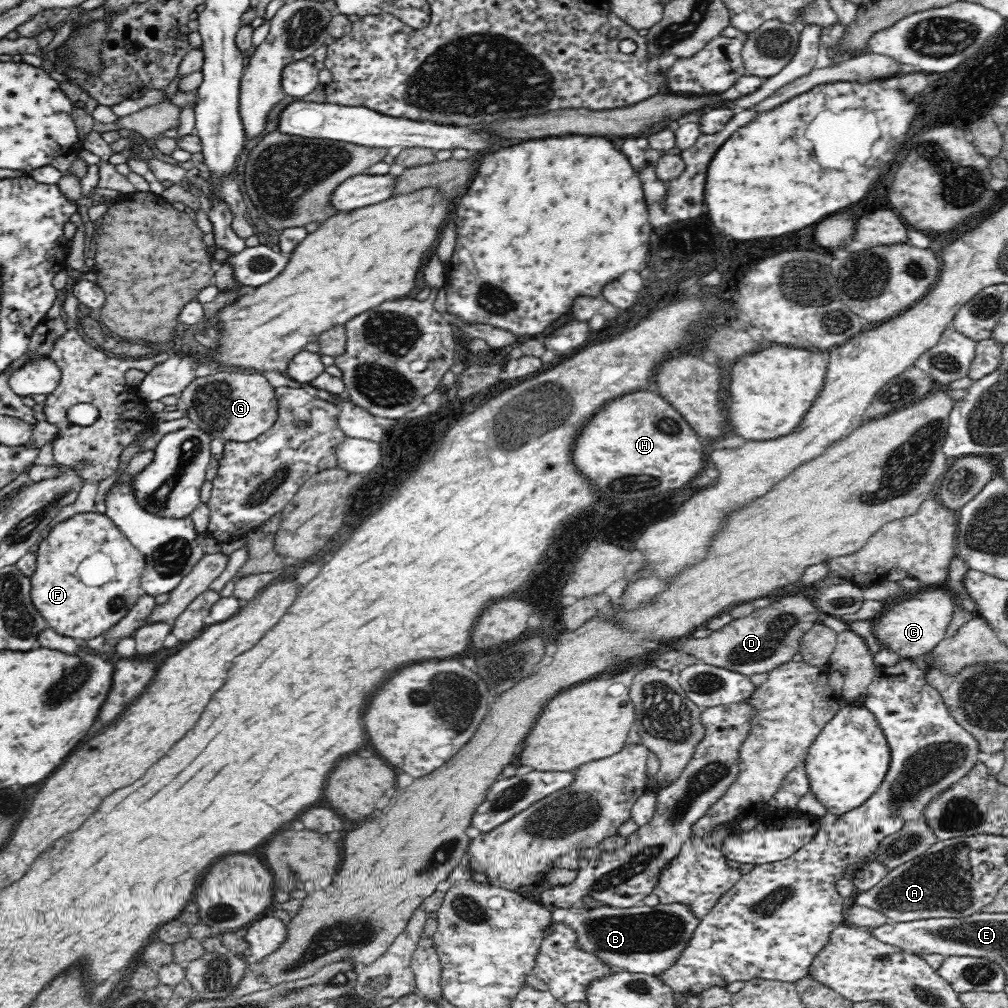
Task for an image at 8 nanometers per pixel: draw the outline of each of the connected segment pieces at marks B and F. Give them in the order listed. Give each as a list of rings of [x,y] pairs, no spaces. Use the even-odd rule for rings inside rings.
[[[641,904],[632,908],[599,907],[592,910],[584,908],[558,908],[552,909],[552,924],[566,924],[577,935],[580,949],[592,953],[595,958],[620,970],[633,973],[644,973],[657,977],[661,972],[668,970],[677,961],[678,955],[690,944],[694,932],[701,919],[696,918],[692,909],[684,904],[656,904],[656,906],[643,906]]]
[[[95,510],[76,514],[52,528],[46,539],[42,539],[36,551],[38,566],[31,575],[32,602],[38,612],[46,618],[50,628],[62,636],[90,640],[118,624],[128,610],[142,595],[141,578],[145,567],[145,556],[124,536],[108,516]]]

